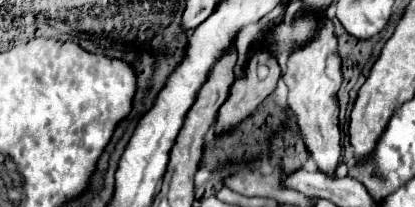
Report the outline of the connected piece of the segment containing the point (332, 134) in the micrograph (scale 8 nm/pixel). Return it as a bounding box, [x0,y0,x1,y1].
[283,17,341,177]

